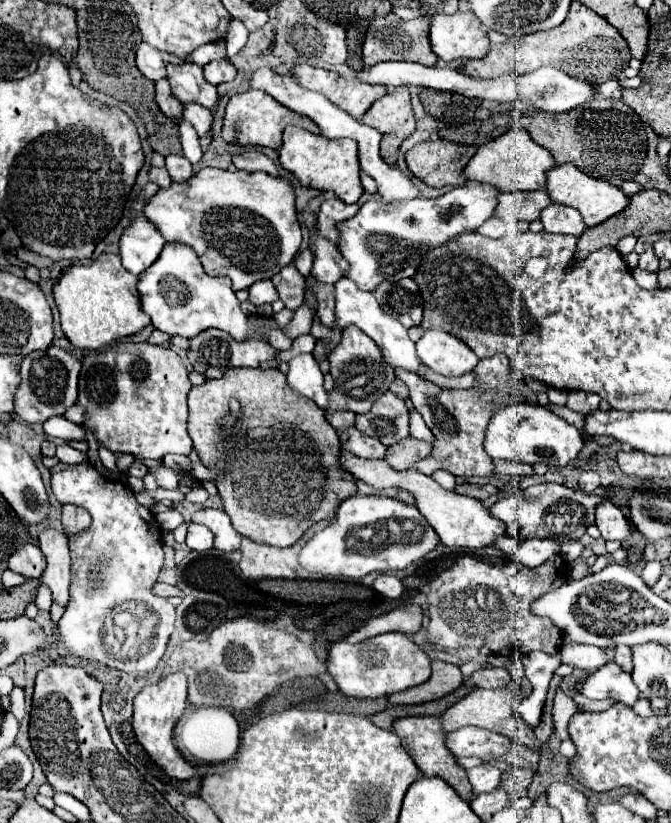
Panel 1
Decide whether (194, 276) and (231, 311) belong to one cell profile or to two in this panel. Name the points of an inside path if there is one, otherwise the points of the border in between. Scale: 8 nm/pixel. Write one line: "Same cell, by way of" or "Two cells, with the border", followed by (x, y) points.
Same cell, by way of (214, 297)

